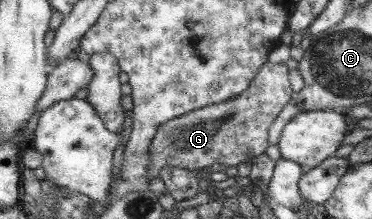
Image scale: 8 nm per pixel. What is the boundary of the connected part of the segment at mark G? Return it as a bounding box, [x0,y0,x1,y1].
[149,63,295,181]

